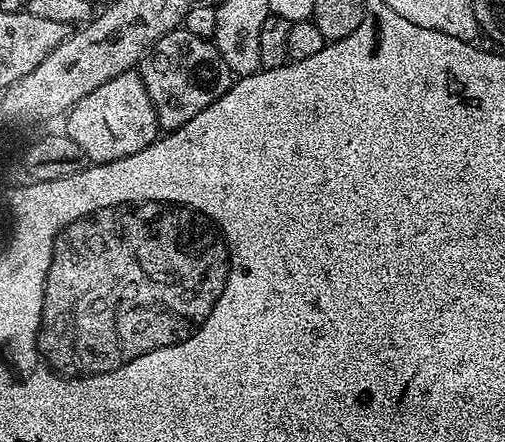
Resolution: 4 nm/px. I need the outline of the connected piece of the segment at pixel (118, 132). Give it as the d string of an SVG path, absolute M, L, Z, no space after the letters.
M139 71L123 72L110 82L102 82L98 90L90 90L86 98L79 100L66 114L66 135L82 146L85 161L94 164L109 164L118 158L130 158L138 150L146 150L157 140L161 131L156 121L154 102L142 82Z

